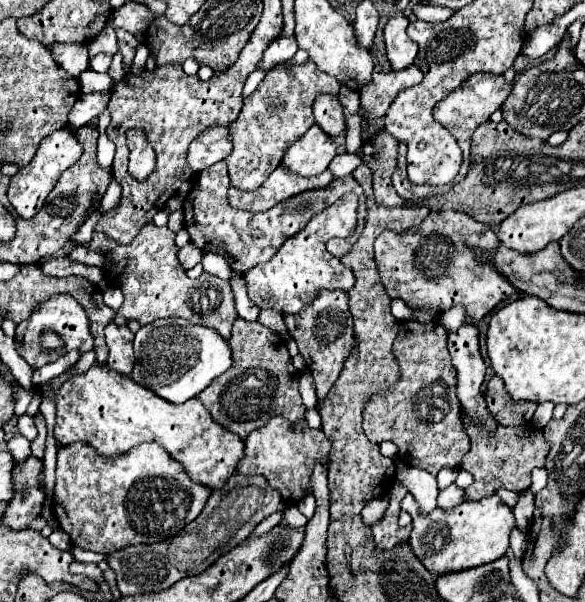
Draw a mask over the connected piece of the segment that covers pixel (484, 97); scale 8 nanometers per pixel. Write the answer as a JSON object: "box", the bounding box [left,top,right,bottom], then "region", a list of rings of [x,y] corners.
{"box":[433,74,511,182],"region":[[[473,74],[469,76],[469,80],[465,80],[465,84],[461,84],[459,88],[455,88],[443,102],[439,102],[435,108],[433,108],[433,118],[437,122],[441,122],[459,142],[461,150],[463,150],[463,166],[461,166],[461,172],[457,176],[457,182],[461,182],[467,172],[469,172],[469,148],[471,148],[471,136],[475,132],[475,128],[483,122],[489,120],[489,116],[501,108],[501,104],[505,102],[505,98],[509,96],[511,92],[511,84],[507,84],[501,76],[497,74]]]}

